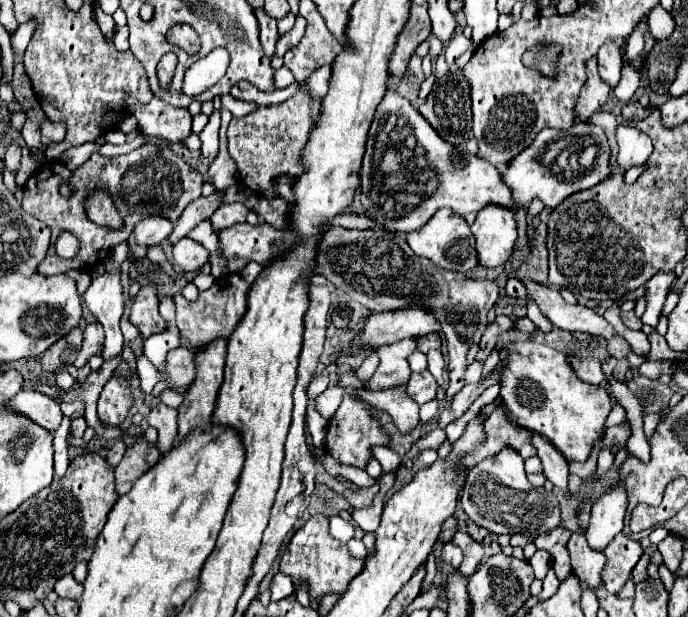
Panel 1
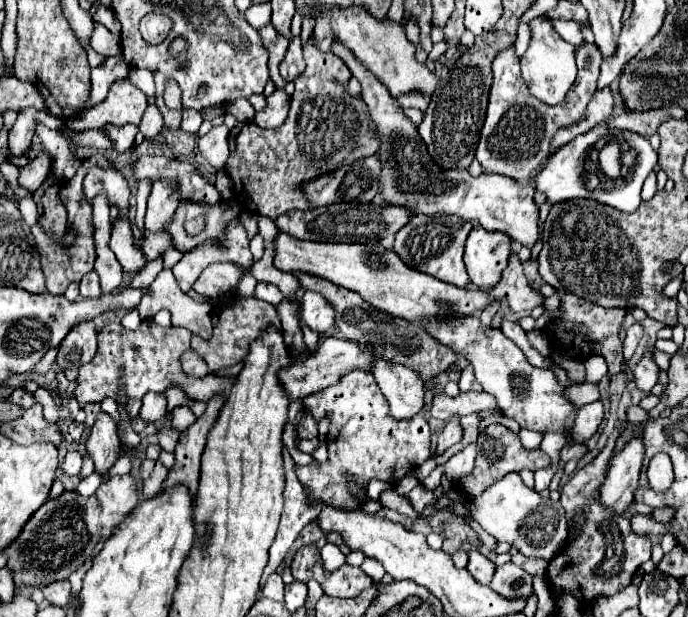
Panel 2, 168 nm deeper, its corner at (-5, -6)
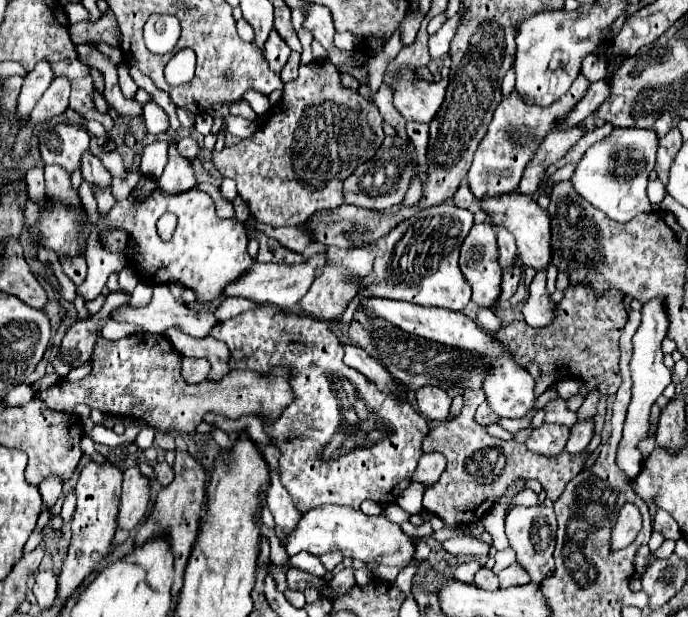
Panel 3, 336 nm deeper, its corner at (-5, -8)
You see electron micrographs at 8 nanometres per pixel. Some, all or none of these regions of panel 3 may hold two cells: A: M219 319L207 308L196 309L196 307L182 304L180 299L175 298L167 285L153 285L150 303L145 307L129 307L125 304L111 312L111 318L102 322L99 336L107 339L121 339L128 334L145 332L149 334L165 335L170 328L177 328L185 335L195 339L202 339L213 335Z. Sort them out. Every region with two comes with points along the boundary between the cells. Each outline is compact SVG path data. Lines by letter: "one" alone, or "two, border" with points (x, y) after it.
A: two, border (110, 318), (131, 322), (141, 331)

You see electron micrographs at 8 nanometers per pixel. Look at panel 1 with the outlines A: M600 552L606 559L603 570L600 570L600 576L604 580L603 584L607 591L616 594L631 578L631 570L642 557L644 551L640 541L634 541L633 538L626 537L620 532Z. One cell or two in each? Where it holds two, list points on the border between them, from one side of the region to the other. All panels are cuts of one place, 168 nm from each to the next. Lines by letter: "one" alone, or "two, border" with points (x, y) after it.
A: one

